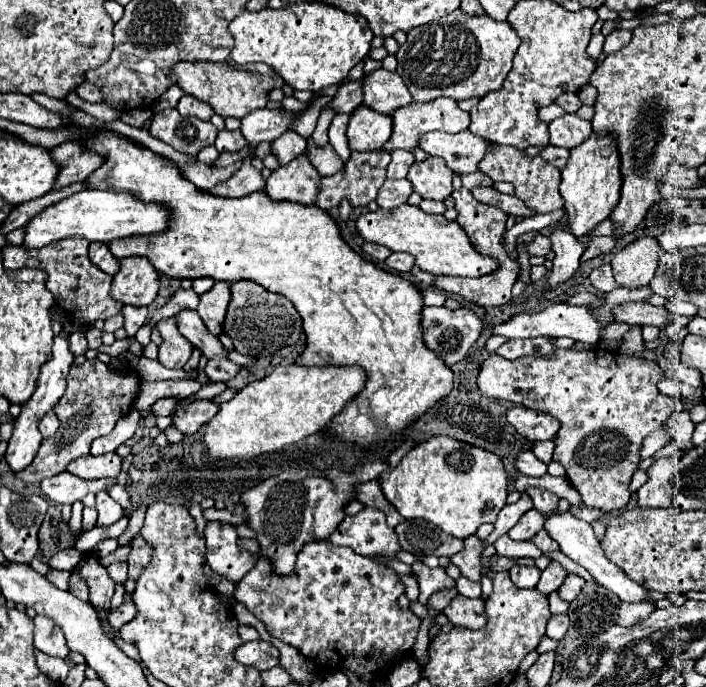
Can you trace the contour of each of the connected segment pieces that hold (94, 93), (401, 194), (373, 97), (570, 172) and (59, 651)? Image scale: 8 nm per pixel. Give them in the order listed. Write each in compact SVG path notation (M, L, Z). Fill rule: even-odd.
M83 82L75 92L79 94L79 98L83 98L83 100L87 100L87 102L99 102L99 104L101 104L101 102L105 102L105 100L103 100L101 90L99 90L97 86L89 84L89 82Z
M401 178L401 180L387 180L381 188L379 188L379 194L377 194L377 204L379 208L383 210L393 210L401 204L407 202L407 198L411 196L413 188L411 188L411 182L407 178Z
M383 68L365 76L363 94L363 104L383 114L393 114L397 108L409 106L413 102L413 96L407 90L401 76L397 72L387 72Z
M591 134L583 144L575 146L569 154L567 166L561 170L559 192L565 200L565 212L569 218L569 226L575 238L583 240L601 220L609 218L613 206L619 202L621 194L621 158L617 150L617 140L613 134Z
M36 615L34 622L34 647L43 654L65 658L67 656L67 644L61 628L47 616Z

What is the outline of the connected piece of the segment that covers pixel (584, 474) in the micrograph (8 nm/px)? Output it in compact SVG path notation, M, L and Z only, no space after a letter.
M557 348L553 356L521 356L517 360L507 360L491 354L479 374L479 390L489 398L501 398L515 402L525 408L541 410L559 420L561 428L555 442L553 458L563 464L567 480L581 494L581 502L589 508L601 512L613 512L627 506L631 500L631 476L641 462L641 442L653 430L657 430L669 414L675 410L675 400L659 394L657 382L663 378L663 370L655 360L641 360L635 356L625 356L619 352L595 348L595 350L563 350Z

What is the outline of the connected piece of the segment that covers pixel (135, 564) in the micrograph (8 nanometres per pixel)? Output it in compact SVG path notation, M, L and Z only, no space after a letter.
M137 536L133 542L131 542L131 552L129 552L129 558L127 558L127 564L129 564L129 578L131 580L137 580L137 576L141 574L141 570L149 564L149 546L145 546L145 540L141 536Z

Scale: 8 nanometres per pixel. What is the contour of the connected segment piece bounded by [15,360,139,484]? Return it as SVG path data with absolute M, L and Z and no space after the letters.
M85 360L81 366L71 366L67 376L67 390L53 408L59 418L59 430L51 438L41 440L41 448L35 460L15 476L29 484L39 484L45 478L51 478L67 468L67 464L75 458L87 456L89 446L95 438L109 434L117 420L129 414L135 390L139 386L139 376L133 370L111 372L107 364L99 360Z

